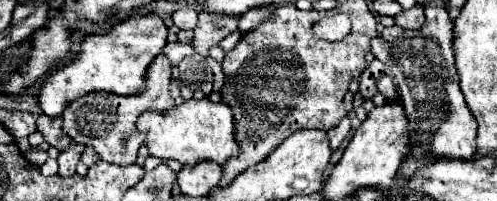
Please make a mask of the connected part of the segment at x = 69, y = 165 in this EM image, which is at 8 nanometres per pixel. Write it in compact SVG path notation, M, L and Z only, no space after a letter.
M72 141L72 143L70 143L70 149L64 149L64 151L58 155L58 165L60 165L58 175L60 175L60 177L70 177L70 175L76 173L76 165L78 165L78 161L80 161L82 151L84 151L84 145Z

